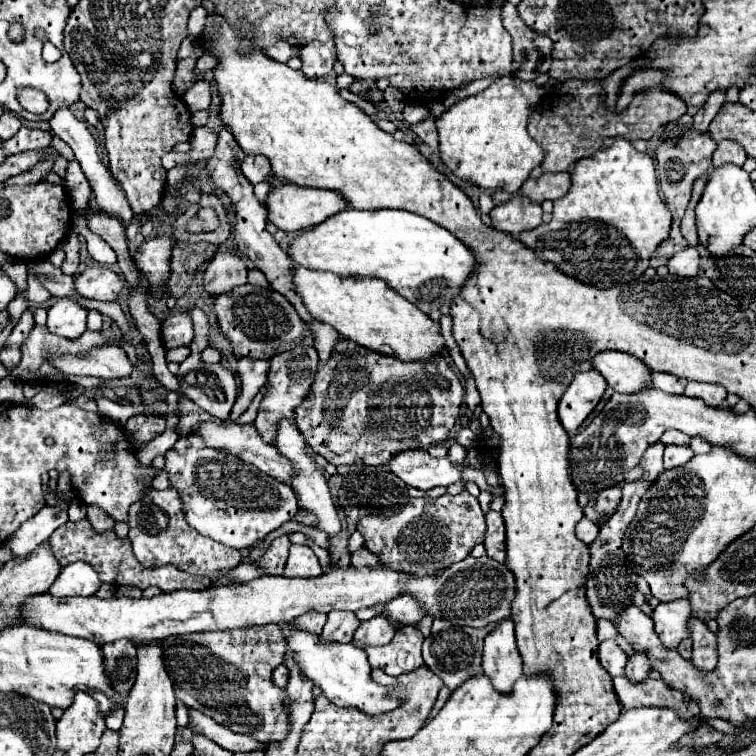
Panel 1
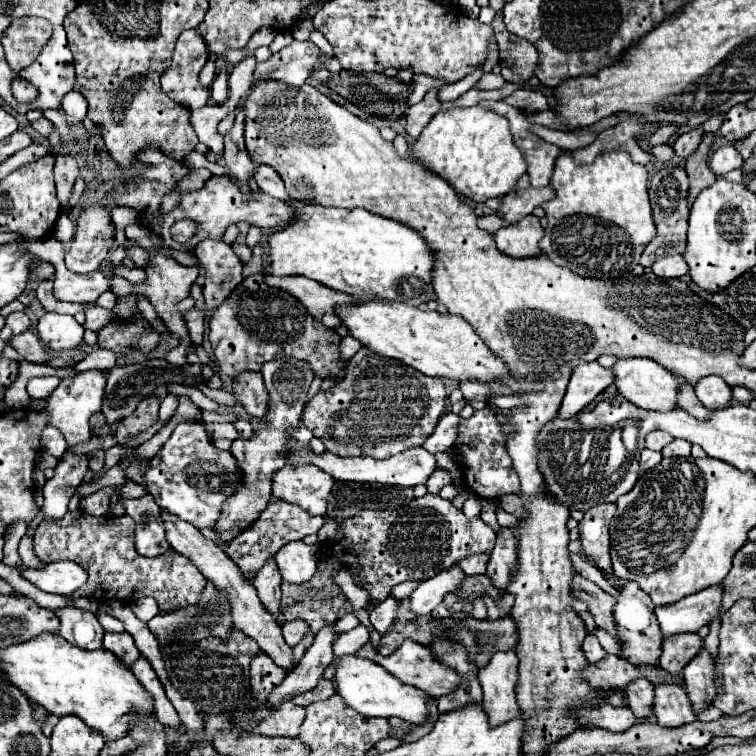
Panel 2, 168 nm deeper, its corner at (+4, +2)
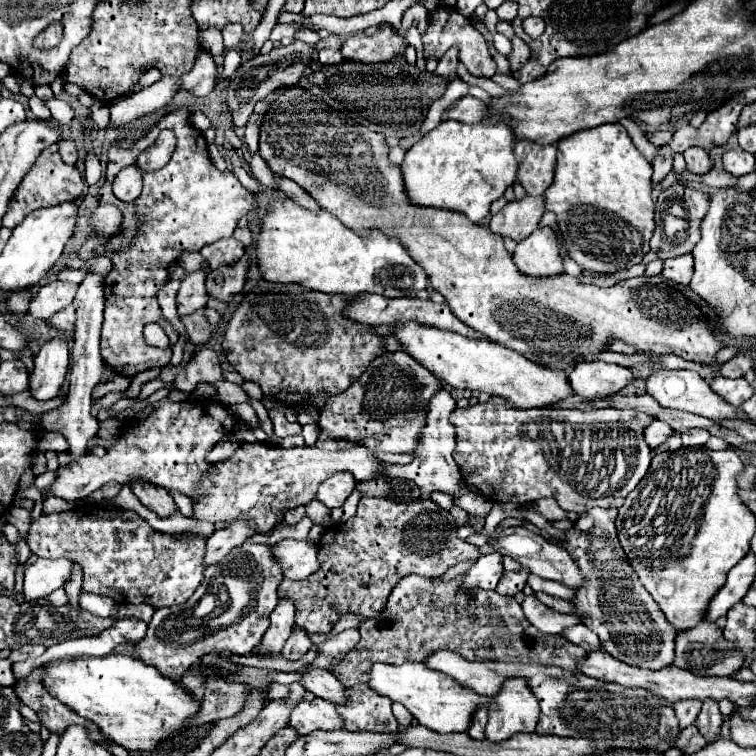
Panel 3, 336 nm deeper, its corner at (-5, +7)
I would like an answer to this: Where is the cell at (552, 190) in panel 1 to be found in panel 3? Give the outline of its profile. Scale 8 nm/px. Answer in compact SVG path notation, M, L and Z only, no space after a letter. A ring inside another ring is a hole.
M525 195L523 199L509 201L499 213L491 217L489 229L515 241L533 233L539 227L539 219L545 213L545 197Z

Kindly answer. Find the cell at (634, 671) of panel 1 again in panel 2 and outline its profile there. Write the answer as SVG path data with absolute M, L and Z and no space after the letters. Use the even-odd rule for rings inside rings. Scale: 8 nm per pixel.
M638 678L626 686L626 702L634 716L640 722L646 722L654 714L650 714L650 706L654 706L654 686L646 678Z

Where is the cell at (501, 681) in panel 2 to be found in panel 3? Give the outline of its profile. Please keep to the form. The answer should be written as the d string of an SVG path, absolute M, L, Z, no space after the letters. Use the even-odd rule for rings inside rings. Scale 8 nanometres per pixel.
M509 677L489 707L485 735L489 741L503 741L517 731L533 733L539 717L539 705L525 677Z

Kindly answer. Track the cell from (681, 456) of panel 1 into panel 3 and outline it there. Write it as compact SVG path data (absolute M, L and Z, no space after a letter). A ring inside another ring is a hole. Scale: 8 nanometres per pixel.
M689 429L681 435L681 439L683 439L683 447L701 447L707 443L709 431L707 429Z

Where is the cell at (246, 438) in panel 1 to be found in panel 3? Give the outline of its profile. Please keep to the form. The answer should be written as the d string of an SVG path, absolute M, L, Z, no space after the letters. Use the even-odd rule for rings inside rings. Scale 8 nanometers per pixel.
M339 471L333 473L329 479L325 479L319 489L317 489L317 499L321 503L325 503L329 509L341 507L345 503L345 499L351 495L351 491L355 489L355 477L347 471Z

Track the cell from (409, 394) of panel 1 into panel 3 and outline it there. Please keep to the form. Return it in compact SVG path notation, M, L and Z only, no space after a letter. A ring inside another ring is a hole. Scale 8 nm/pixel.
M405 351L383 353L375 361L371 361L367 371L347 391L327 399L327 405L321 409L321 417L317 425L325 435L333 439L355 441L373 451L413 453L419 445L419 433L427 425L429 399L439 391L441 391L441 381L431 371L427 371L423 365L419 365L411 355L407 355Z

